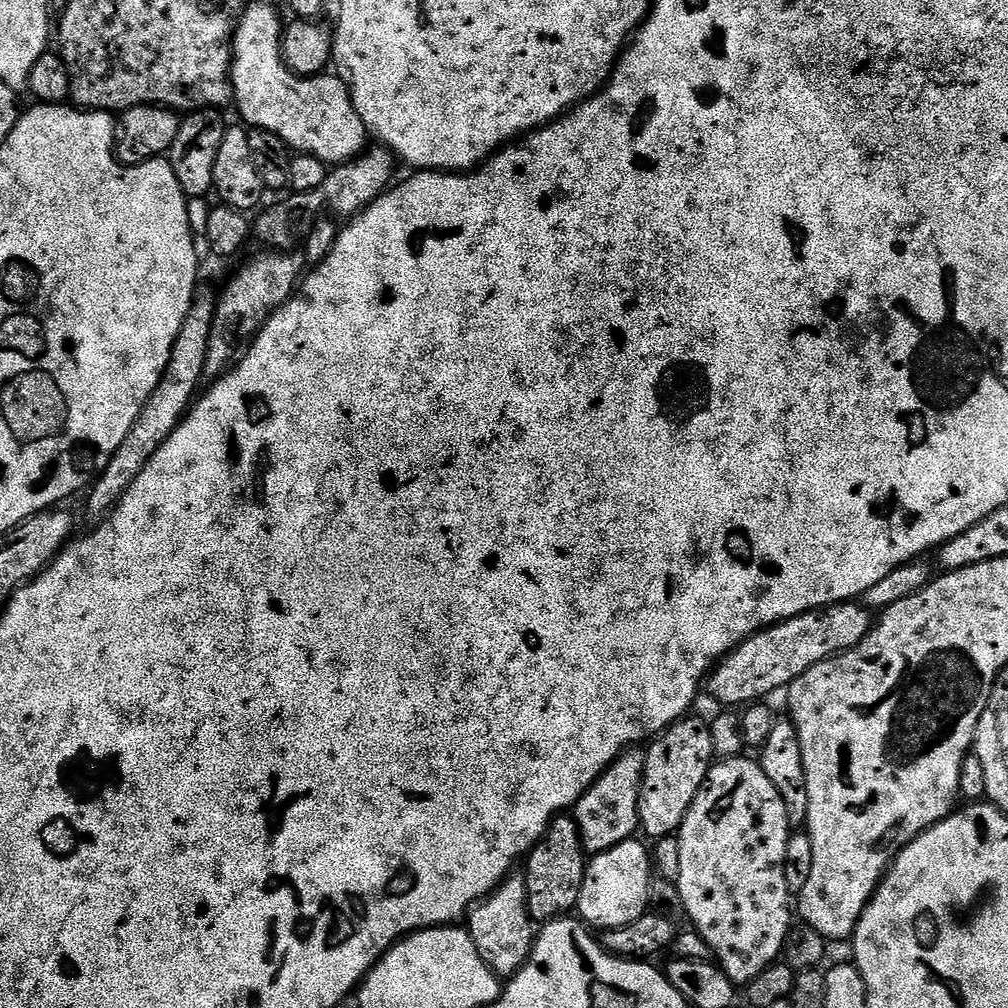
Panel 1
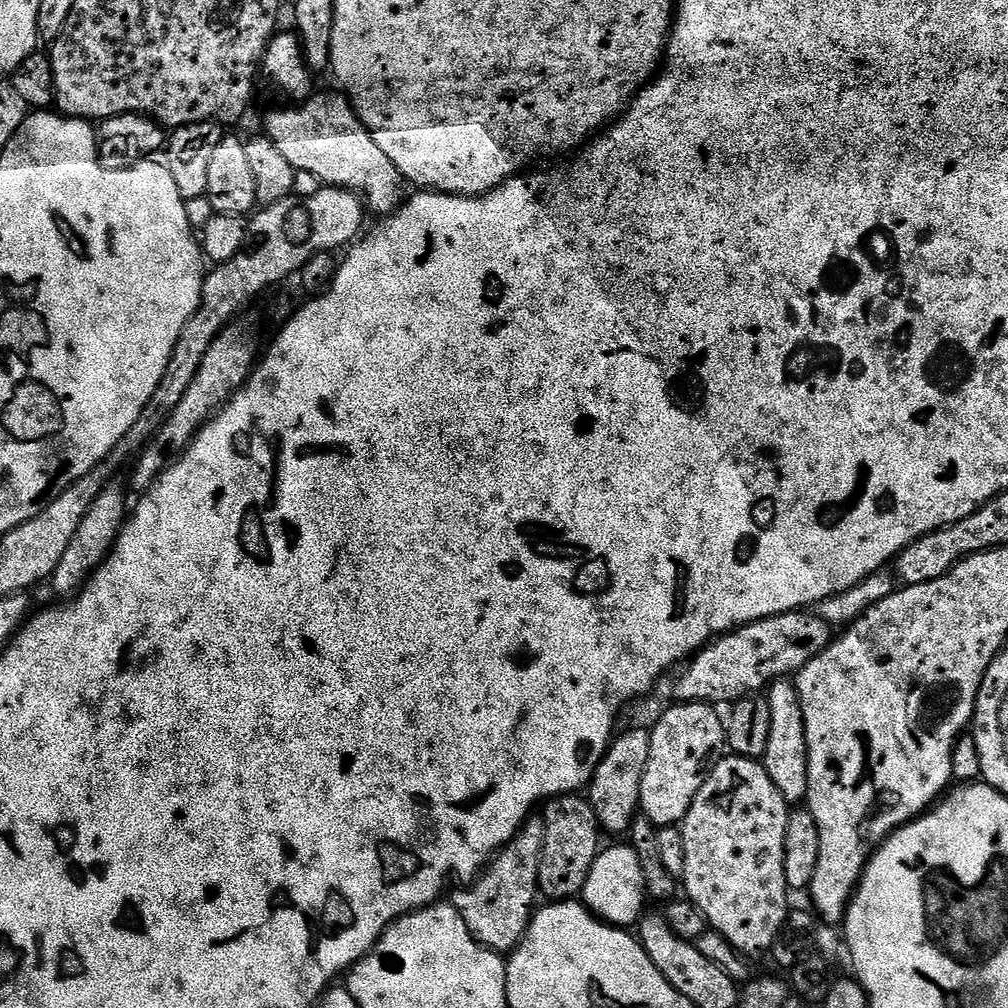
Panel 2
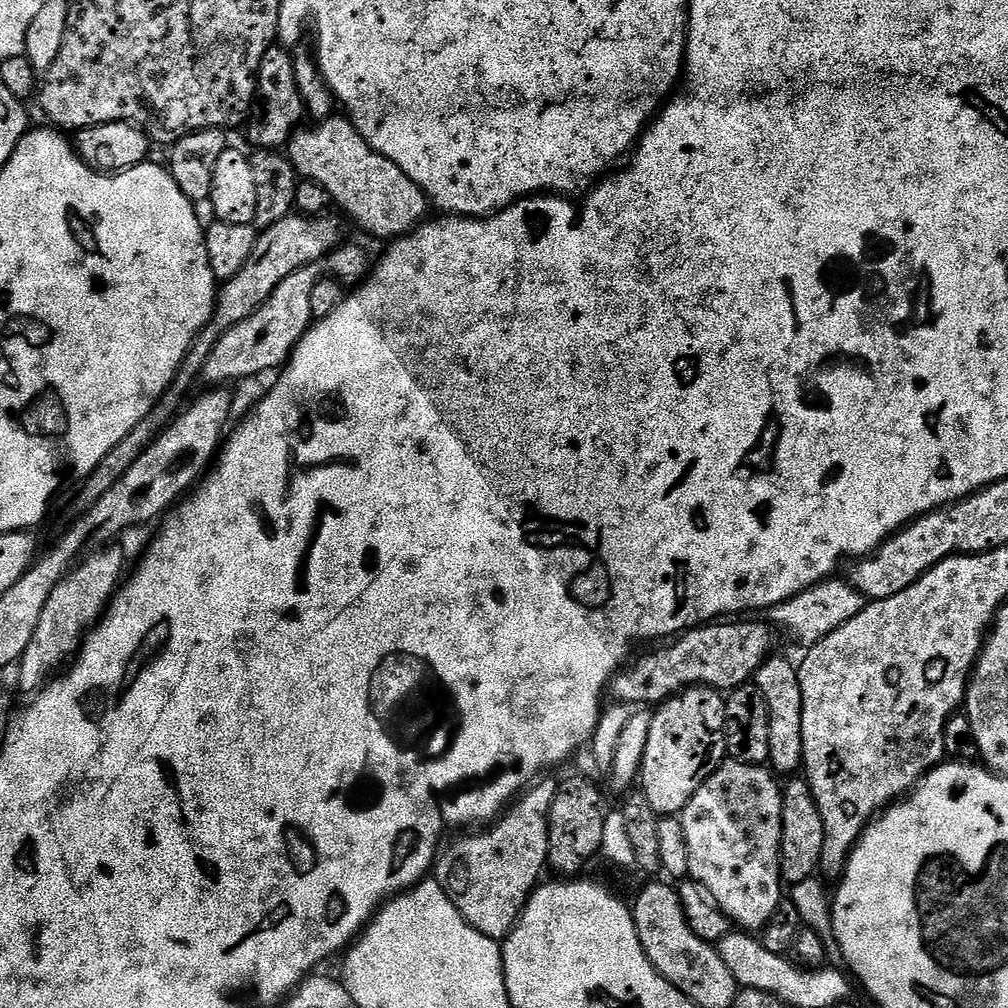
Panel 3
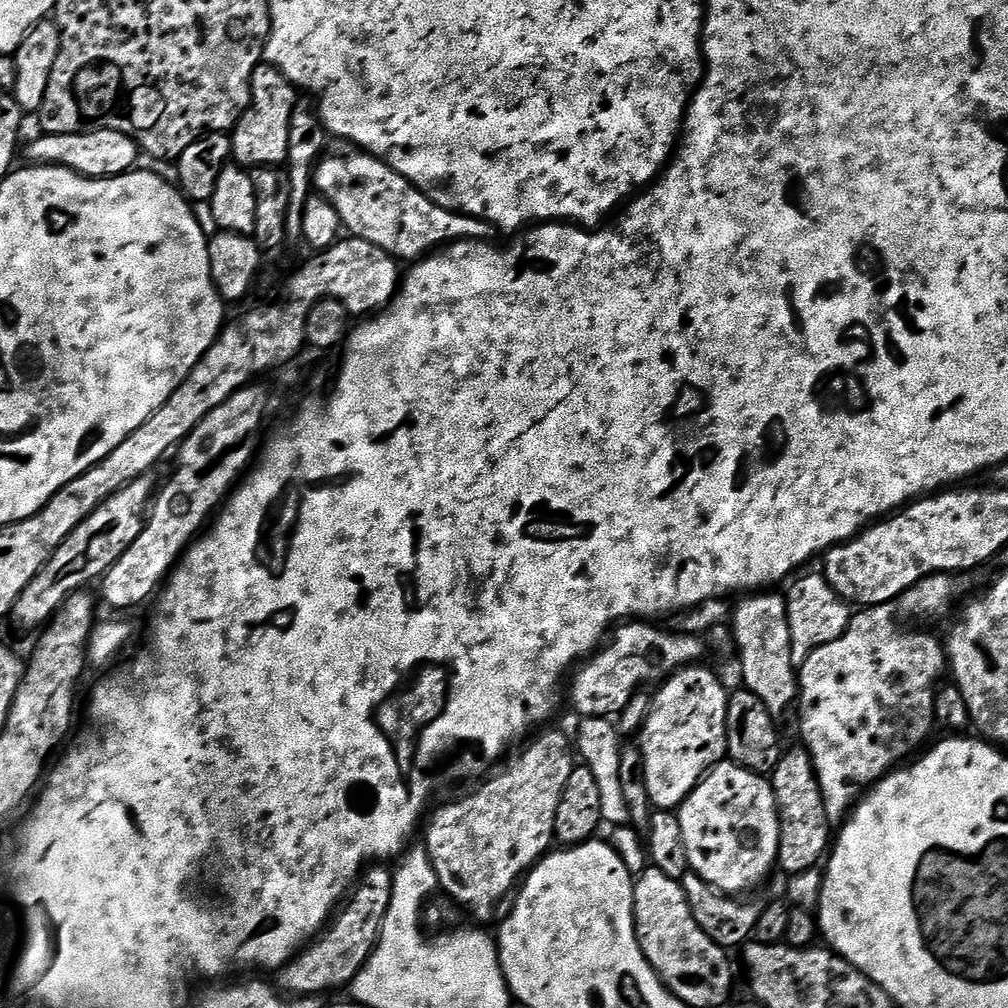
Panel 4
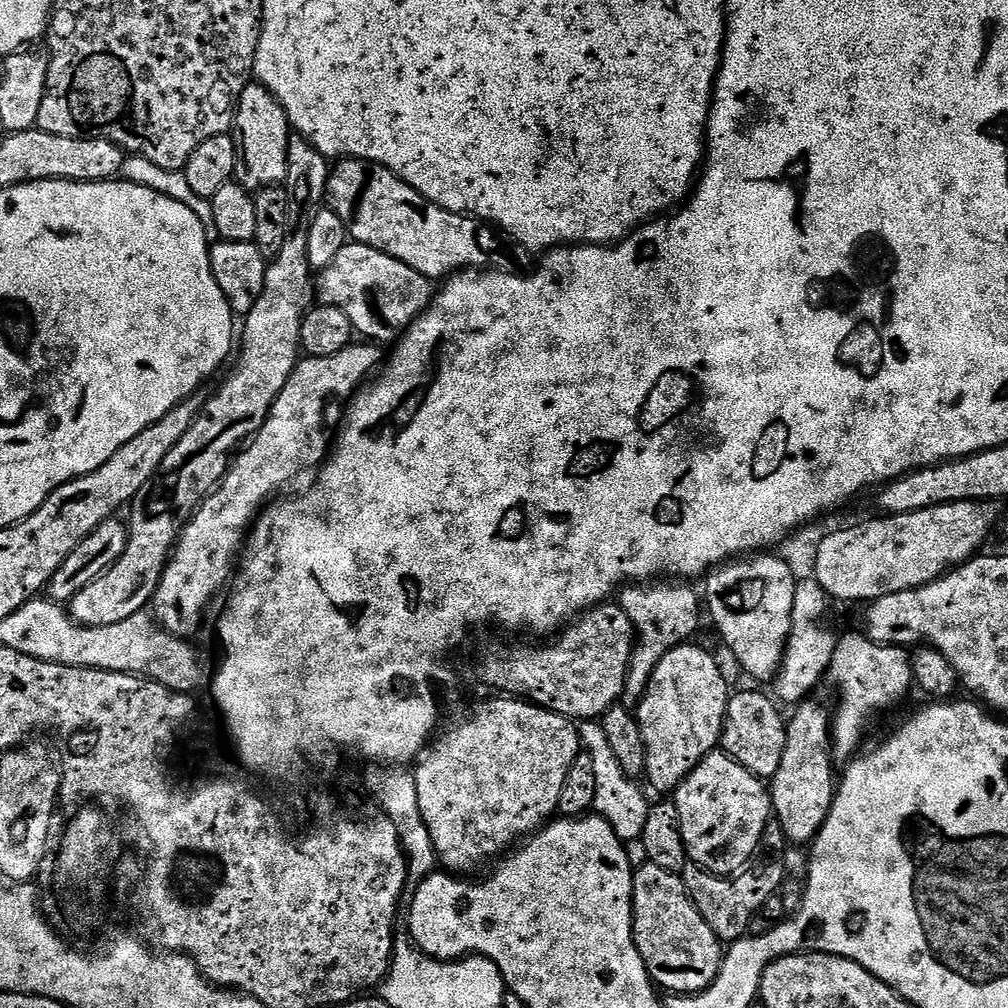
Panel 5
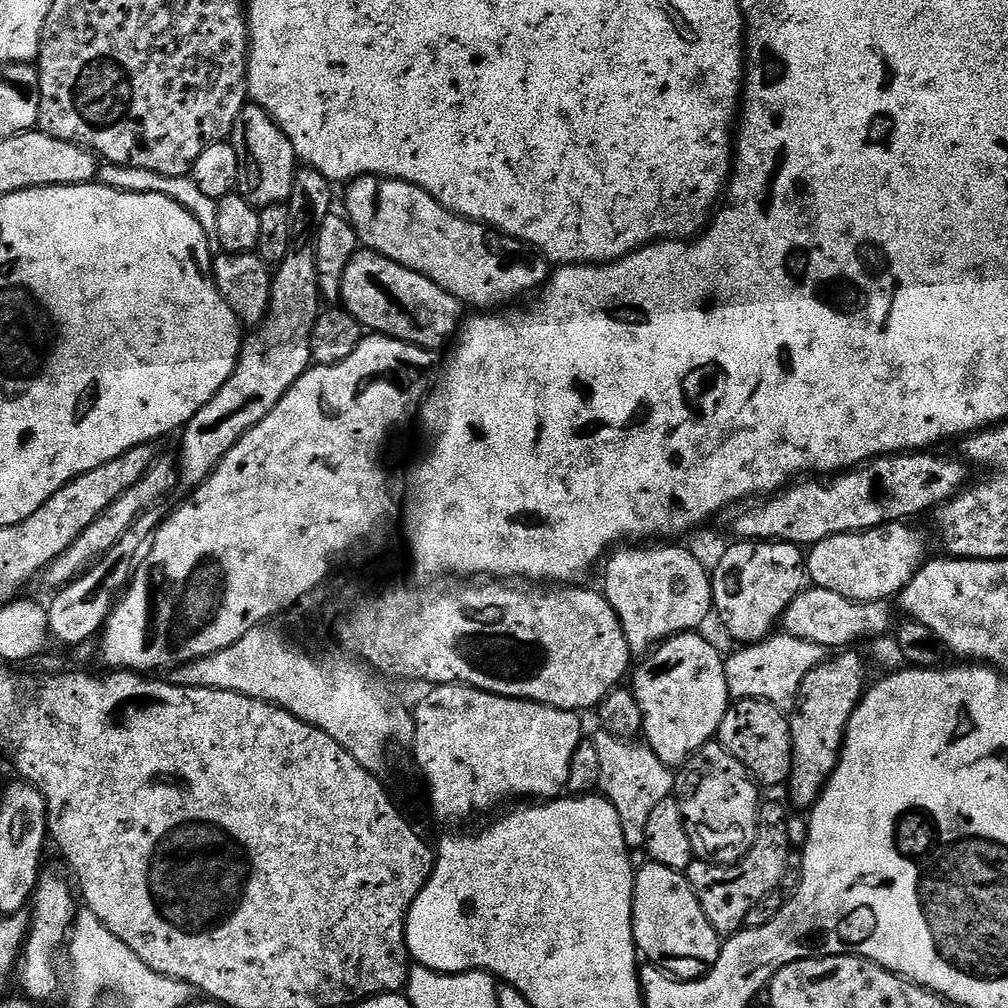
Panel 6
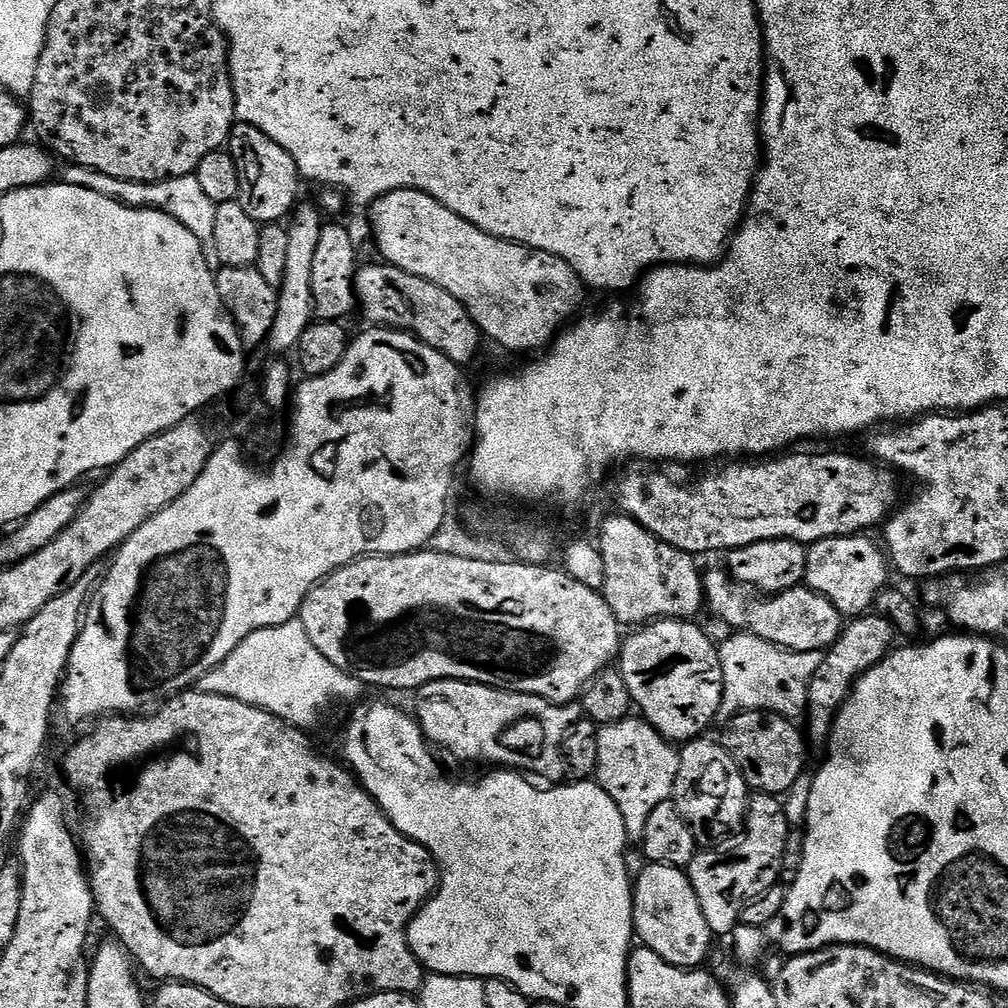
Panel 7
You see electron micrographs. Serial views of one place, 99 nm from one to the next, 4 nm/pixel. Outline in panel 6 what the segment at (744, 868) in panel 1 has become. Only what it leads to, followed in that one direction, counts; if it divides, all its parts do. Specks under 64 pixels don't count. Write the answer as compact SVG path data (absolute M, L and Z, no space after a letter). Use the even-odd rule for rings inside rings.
M713 742L700 749L698 755L691 761L690 769L700 781L692 788L688 797L680 800L682 818L686 822L686 834L690 834L690 846L695 859L705 860L708 864L727 866L743 860L744 855L754 846L756 834L760 831L760 805L757 785L748 771L730 756L719 743Z

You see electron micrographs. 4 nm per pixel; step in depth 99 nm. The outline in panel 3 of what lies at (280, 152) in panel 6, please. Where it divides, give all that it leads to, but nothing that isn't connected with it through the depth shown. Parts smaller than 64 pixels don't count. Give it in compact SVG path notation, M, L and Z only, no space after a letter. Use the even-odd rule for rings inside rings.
M273 46L266 50L256 75L256 90L258 103L253 107L250 123L247 125L251 147L253 149L283 149L306 116L302 94L298 88L298 78L294 76L292 52L287 47Z

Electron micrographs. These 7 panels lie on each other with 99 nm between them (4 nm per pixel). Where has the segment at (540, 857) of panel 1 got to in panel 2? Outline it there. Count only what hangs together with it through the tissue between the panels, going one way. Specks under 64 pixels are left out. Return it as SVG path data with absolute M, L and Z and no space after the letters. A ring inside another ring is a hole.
M574 792L547 801L542 808L542 819L544 841L538 866L538 892L541 897L548 896L544 898L549 901L568 902L583 893L590 866L594 866L596 857L602 851L602 829L596 823L596 815L587 795Z

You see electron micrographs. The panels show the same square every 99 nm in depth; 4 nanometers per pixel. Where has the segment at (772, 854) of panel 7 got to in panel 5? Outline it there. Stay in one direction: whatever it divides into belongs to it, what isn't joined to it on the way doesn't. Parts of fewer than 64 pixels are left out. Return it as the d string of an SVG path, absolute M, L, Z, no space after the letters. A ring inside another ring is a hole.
M691 862L685 866L682 879L698 914L706 918L706 926L710 926L710 930L714 930L714 934L722 942L741 940L742 937L749 935L760 909L774 892L772 880L768 876L752 881L713 876Z

